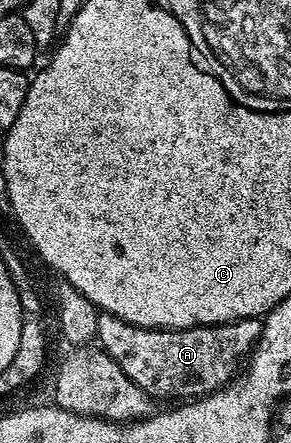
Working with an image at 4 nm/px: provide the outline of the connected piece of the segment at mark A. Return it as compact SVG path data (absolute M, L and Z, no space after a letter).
M101 312L95 340L149 397L195 399L223 389L241 372L242 362L256 348L263 326L261 318L247 317L221 325L195 325L189 329L147 329L126 323L126 319L118 319L118 315Z

